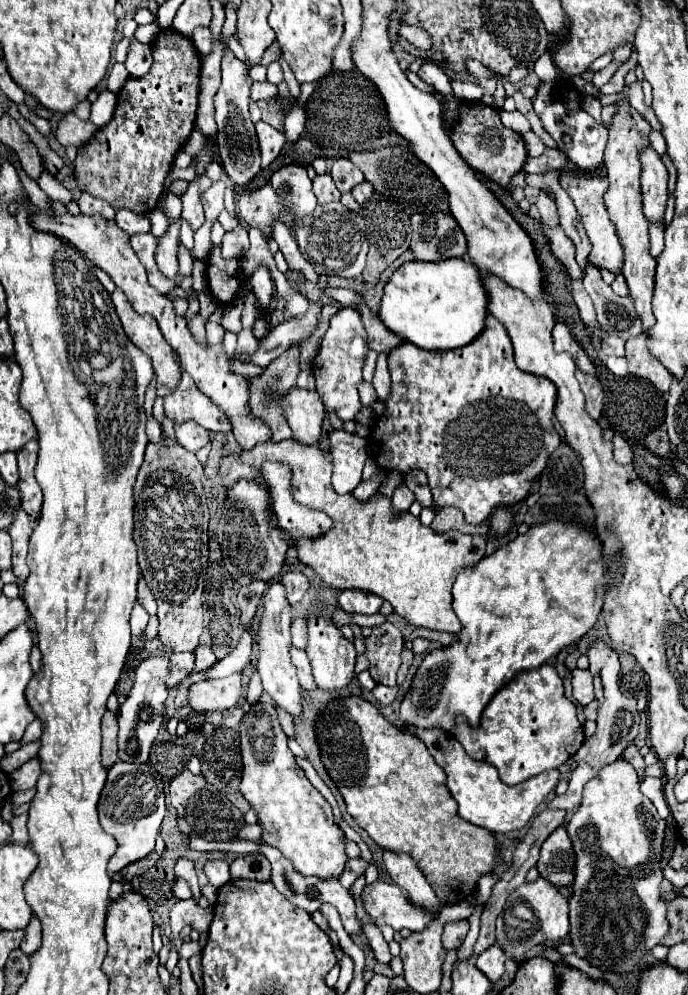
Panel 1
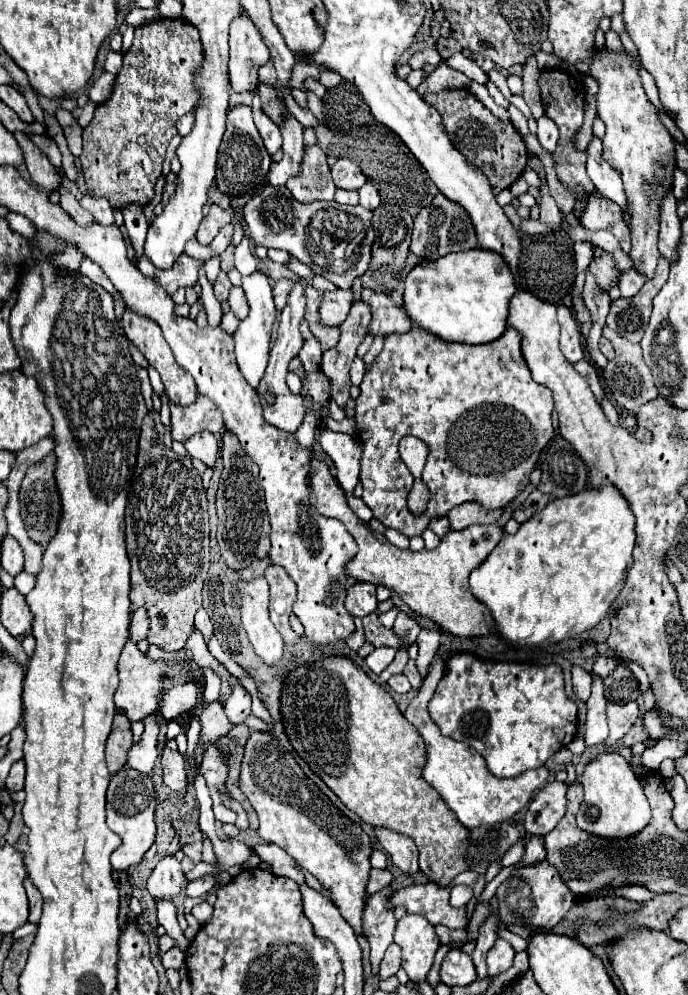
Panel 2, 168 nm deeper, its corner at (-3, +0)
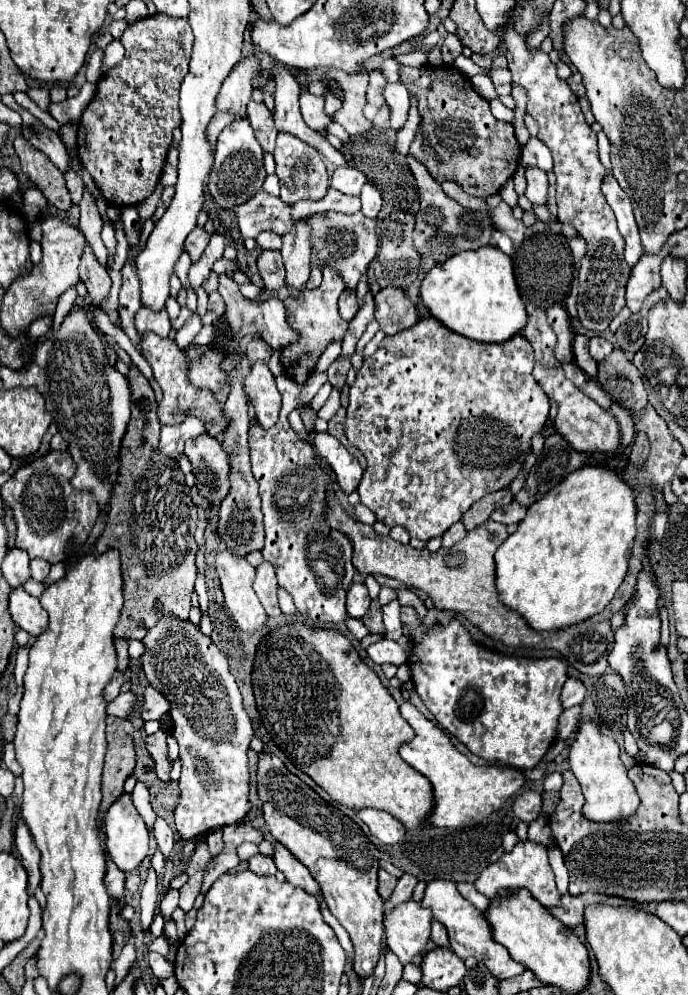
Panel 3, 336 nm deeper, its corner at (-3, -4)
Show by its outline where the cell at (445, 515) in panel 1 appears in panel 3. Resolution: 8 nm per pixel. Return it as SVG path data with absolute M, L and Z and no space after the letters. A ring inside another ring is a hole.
M503 489L503 491L497 491L497 493L485 495L483 499L475 501L475 503L471 505L471 509L461 517L461 521L463 521L465 529L471 531L471 529L487 523L489 517L491 517L491 513L493 513L495 509L501 509L501 507L509 505L511 501L513 501L513 499L511 499L509 489Z

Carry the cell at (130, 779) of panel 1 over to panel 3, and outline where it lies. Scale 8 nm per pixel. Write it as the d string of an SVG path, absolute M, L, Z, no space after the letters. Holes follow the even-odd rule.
M123 793L109 807L105 815L105 835L109 857L121 871L129 873L139 867L149 849L149 833L129 793Z

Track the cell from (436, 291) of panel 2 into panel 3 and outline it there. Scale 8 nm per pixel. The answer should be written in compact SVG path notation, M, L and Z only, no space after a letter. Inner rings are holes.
M485 245L475 251L463 251L459 255L453 255L445 263L437 263L425 275L425 279L419 287L419 295L421 295L421 301L425 303L427 311L439 323L443 323L453 333L459 333L459 335L479 341L479 343L503 343L503 341L511 339L513 335L517 335L523 329L523 325L527 323L525 303L519 295L517 283L513 283L511 259L493 245Z

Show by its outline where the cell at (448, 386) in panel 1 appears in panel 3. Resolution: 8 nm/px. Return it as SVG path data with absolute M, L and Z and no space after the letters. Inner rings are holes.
M425 317L405 331L395 333L391 337L385 337L381 341L379 349L371 357L365 357L363 367L359 369L357 379L355 379L355 383L349 391L345 433L347 433L349 443L355 449L359 449L367 459L367 467L365 467L361 485L357 487L357 491L361 495L361 503L375 513L377 521L385 523L387 527L403 527L403 529L407 529L407 533L411 537L417 537L421 541L429 541L431 537L443 535L453 523L457 523L461 519L461 515L477 499L485 497L489 493L489 489L493 485L497 485L497 481L507 471L513 471L513 469L519 471L523 467L525 457L531 453L533 435L543 431L543 427L547 423L547 417L549 417L549 397L545 395L545 391L533 379L531 369L533 369L533 347L523 335L515 335L515 337L503 341L503 343L485 345L485 343L467 341L461 335L455 335L453 331L447 331L447 327L443 327L437 319Z

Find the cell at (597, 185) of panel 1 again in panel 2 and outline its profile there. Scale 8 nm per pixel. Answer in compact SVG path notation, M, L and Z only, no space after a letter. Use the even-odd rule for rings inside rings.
M593 195L589 199L587 209L581 215L581 225L587 229L593 229L593 231L597 231L597 229L611 231L617 237L621 249L625 253L629 253L631 239L629 239L629 229L621 219L621 209L613 201L605 199L603 195Z

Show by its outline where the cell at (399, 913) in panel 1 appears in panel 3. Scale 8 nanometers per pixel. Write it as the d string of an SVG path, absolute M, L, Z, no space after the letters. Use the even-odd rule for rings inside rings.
M431 881L431 883L427 883L421 905L429 907L433 911L433 919L437 919L439 923L443 923L447 927L451 947L461 959L465 960L469 957L481 959L487 965L487 969L493 973L493 977L497 977L497 979L517 977L519 973L525 971L525 967L521 963L515 963L511 959L511 955L505 951L505 947L493 939L493 931L491 931L487 917L479 909L475 909L469 901L465 901L461 897L461 893L457 891L457 885L453 881Z

